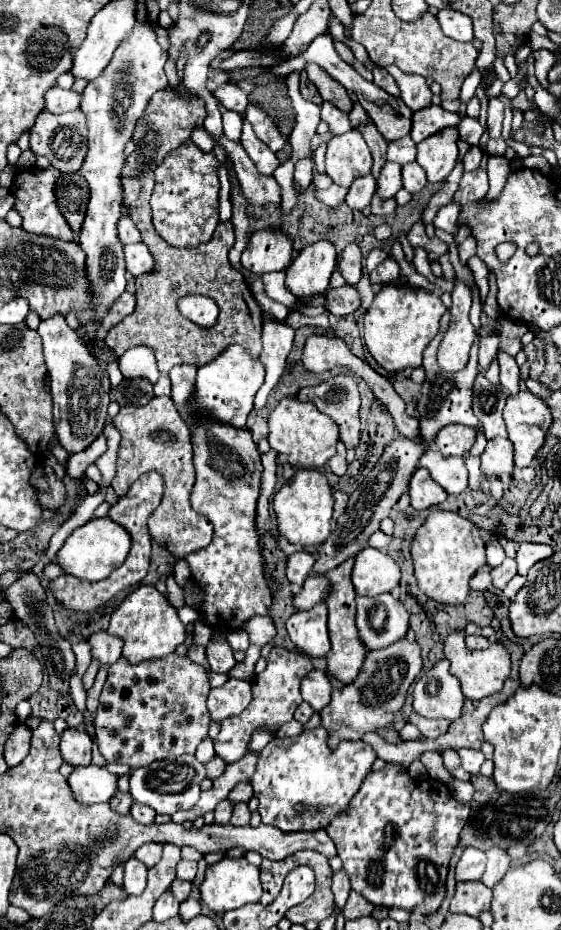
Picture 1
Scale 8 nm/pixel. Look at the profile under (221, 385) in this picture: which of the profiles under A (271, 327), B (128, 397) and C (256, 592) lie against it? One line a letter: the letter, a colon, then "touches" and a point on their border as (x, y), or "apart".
A: touches (260, 385)
B: apart
C: touches (226, 424)

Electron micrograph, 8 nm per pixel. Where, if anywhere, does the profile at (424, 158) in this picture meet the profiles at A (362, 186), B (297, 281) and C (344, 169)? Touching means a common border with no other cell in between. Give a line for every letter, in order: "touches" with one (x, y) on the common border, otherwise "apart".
A: apart
B: apart
C: apart

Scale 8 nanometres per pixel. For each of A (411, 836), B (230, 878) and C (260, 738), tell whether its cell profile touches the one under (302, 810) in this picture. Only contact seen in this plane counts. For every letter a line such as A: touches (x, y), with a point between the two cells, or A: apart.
A: touches (350, 800)
B: apart
C: touches (267, 744)

